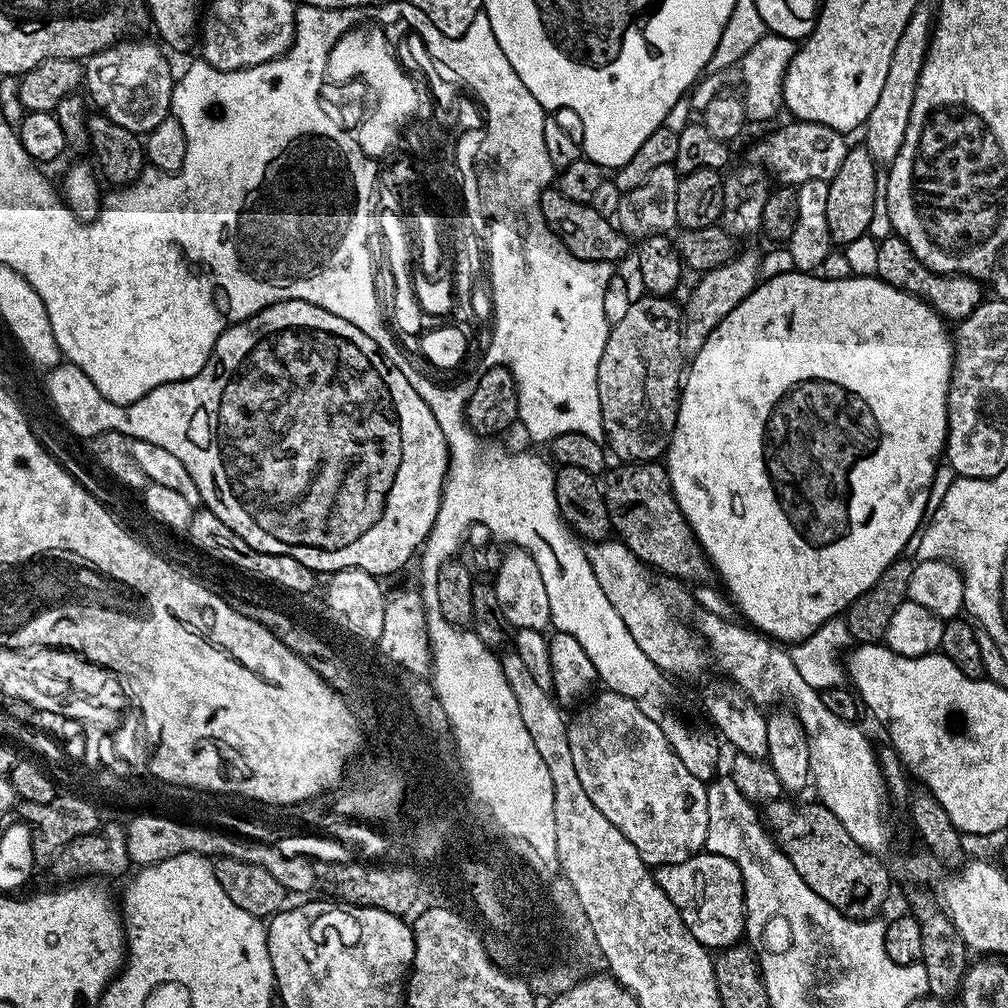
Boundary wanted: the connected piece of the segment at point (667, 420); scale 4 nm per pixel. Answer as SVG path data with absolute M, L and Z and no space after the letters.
M649 294L642 296L641 300L633 299L629 303L622 322L611 325L606 338L606 348L602 350L602 358L598 362L596 386L606 448L611 455L613 452L620 462L656 462L665 455L676 425L678 391L682 386L682 364L680 368L679 360L679 356L682 356L681 309L677 305L675 308L671 299Z

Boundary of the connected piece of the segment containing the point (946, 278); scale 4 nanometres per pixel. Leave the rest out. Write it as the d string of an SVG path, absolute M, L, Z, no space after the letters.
M895 234L888 235L878 242L877 250L874 253L876 259L875 275L885 280L890 286L900 288L904 292L910 292L913 296L919 296L925 300L935 312L952 322L959 322L973 312L985 299L986 293L980 289L981 281L971 276L957 276L935 272L927 268L919 258L906 245L904 239Z

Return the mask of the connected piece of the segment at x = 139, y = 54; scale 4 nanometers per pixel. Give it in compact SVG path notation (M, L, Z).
M123 40L87 57L83 65L83 83L86 88L88 86L93 102L100 107L97 109L108 119L131 132L147 134L153 132L170 114L174 75L172 76L171 70L168 69L167 58L160 53L162 48L159 43L147 44L144 40Z

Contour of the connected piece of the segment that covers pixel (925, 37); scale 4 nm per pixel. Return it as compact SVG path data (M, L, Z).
M918 4L912 12L898 43L894 48L893 57L890 58L890 67L886 72L886 79L878 102L867 116L867 122L863 127L864 140L862 140L867 152L878 164L889 164L897 156L901 148L902 139L905 138L906 125L910 118L910 107L913 105L914 90L917 78L920 76L921 66L924 64L924 56L928 52L928 41L931 40L931 29L934 22L934 14L931 7Z

